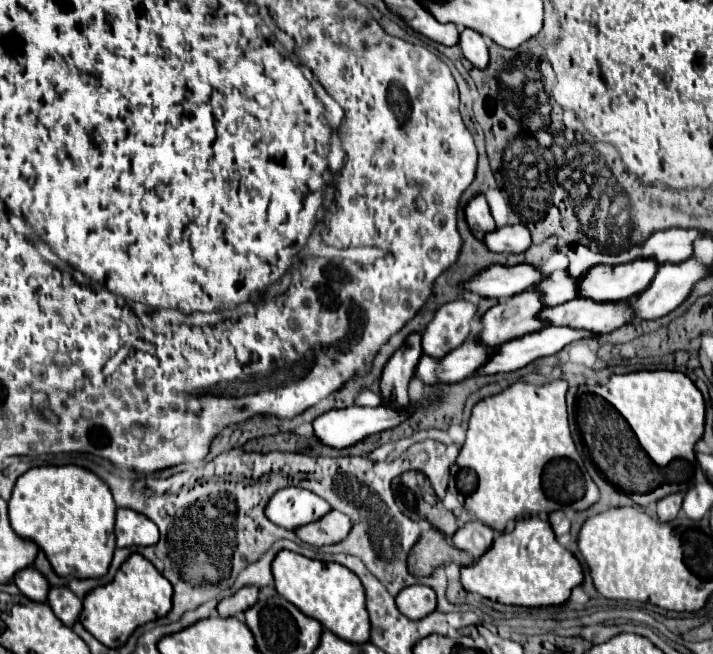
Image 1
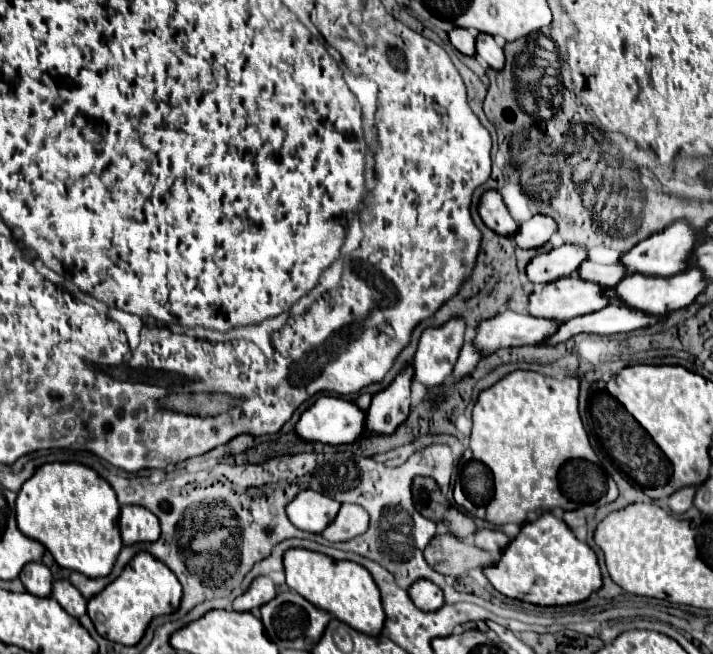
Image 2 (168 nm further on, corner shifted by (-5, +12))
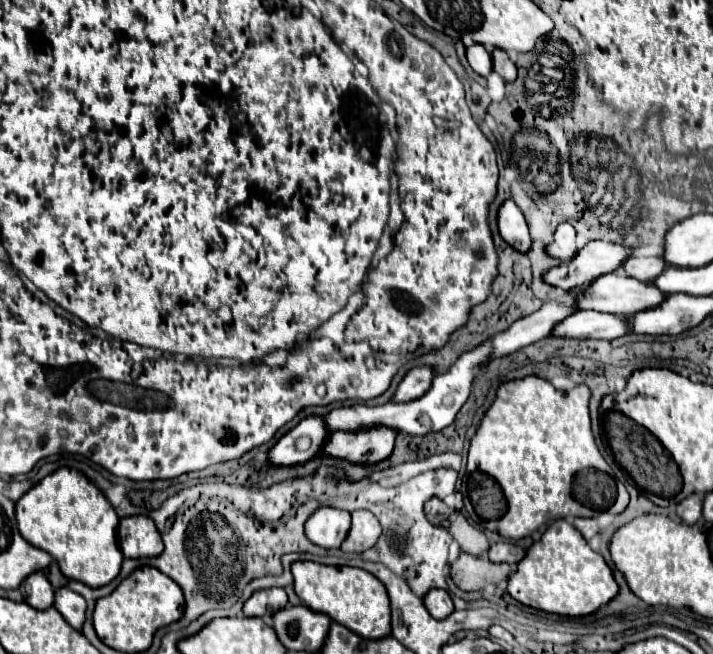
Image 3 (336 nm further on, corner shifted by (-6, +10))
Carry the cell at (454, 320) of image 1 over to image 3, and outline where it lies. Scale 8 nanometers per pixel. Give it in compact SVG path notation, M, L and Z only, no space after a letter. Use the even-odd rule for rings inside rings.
M430 366L412 368L400 382L400 386L394 394L394 402L408 402L408 400L414 400L414 398L426 394L426 390L432 386L434 376L436 374L434 374L434 370L430 370Z

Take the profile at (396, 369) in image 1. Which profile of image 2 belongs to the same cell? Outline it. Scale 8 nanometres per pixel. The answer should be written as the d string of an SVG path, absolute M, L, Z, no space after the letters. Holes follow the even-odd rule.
M407 366L389 388L375 394L365 414L363 438L371 434L393 434L409 416L409 388L413 368Z

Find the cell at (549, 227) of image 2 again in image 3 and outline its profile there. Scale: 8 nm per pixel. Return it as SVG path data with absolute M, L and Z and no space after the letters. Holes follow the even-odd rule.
M558 224L552 242L546 246L546 254L560 258L560 260L570 260L576 254L578 246L576 246L576 232L570 224Z

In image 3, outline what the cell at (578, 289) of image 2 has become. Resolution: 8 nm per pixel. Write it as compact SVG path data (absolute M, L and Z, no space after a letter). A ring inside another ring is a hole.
M604 274L598 278L598 282L590 282L590 286L584 286L578 290L578 310L596 310L606 314L636 314L646 308L658 306L666 296L652 286L650 282L638 282L634 278L628 278L624 274Z

